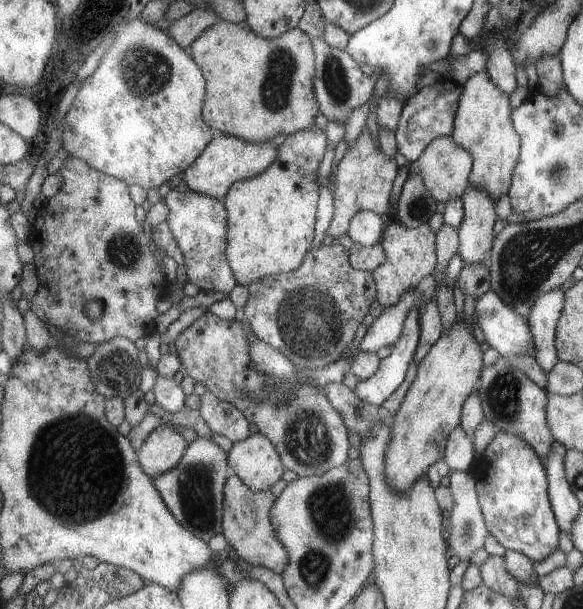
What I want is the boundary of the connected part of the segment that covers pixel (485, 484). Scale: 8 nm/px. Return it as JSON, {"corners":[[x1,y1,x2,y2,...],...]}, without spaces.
{"corners":[[497,432,483,450,479,471,475,467,474,488,487,531,506,549,523,552,530,561,541,561,557,550,558,525,555,525,553,508,550,506,549,483,546,470,537,452,522,437,509,432]]}

